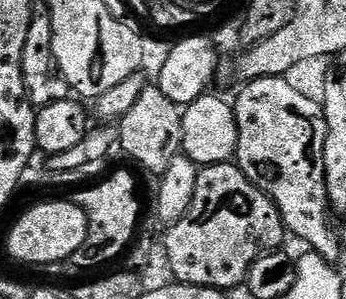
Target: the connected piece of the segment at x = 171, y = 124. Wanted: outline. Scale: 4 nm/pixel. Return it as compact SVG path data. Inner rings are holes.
M148 85L118 123L118 147L148 171L163 173L182 148L182 111L157 85Z

